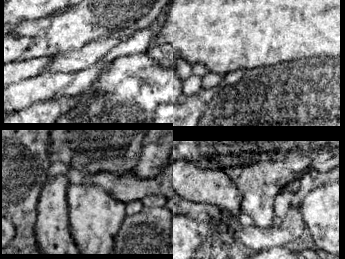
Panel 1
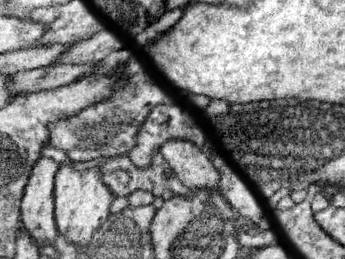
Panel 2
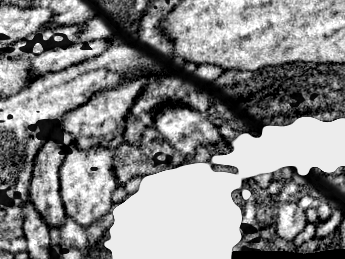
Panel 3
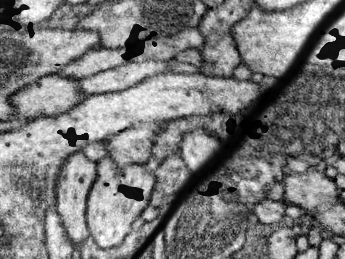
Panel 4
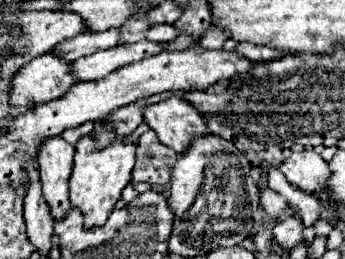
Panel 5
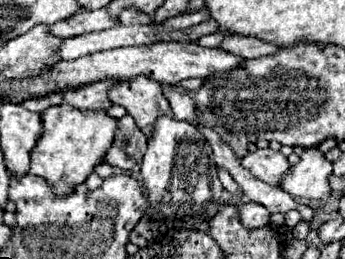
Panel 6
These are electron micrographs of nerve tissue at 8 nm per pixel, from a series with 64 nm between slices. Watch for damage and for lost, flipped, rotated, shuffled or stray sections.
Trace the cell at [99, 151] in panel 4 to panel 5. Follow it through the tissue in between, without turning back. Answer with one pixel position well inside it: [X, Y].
[73, 135]

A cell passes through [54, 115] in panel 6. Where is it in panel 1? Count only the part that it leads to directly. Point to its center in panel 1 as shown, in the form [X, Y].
[96, 218]

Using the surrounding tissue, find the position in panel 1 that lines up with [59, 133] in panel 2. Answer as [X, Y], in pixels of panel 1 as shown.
[68, 139]

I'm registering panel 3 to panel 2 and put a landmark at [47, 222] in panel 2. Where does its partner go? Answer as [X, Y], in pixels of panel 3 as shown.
[57, 216]

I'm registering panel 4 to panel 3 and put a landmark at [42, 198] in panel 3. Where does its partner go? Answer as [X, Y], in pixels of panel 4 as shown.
[68, 226]

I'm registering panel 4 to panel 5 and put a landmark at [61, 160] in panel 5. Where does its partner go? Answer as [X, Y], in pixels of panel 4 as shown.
[80, 168]

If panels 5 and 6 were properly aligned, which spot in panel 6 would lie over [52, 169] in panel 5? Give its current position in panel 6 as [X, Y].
[13, 142]

